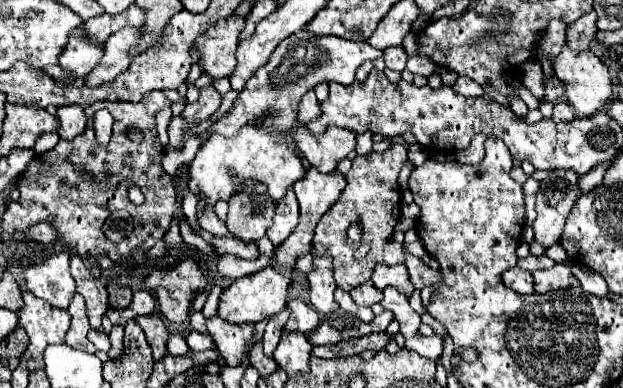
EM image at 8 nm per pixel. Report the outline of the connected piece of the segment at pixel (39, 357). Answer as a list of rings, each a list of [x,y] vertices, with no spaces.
[[[25,292],[23,300],[25,306],[19,310],[19,324],[29,336],[27,352],[31,354],[31,360],[27,362],[27,368],[29,372],[35,372],[43,368],[43,350],[49,344],[63,344],[71,316],[67,310],[53,308],[31,292]]]

